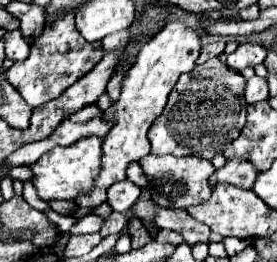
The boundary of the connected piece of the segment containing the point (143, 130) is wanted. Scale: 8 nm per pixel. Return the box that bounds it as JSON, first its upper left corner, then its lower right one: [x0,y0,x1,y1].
[74,19,202,219]

